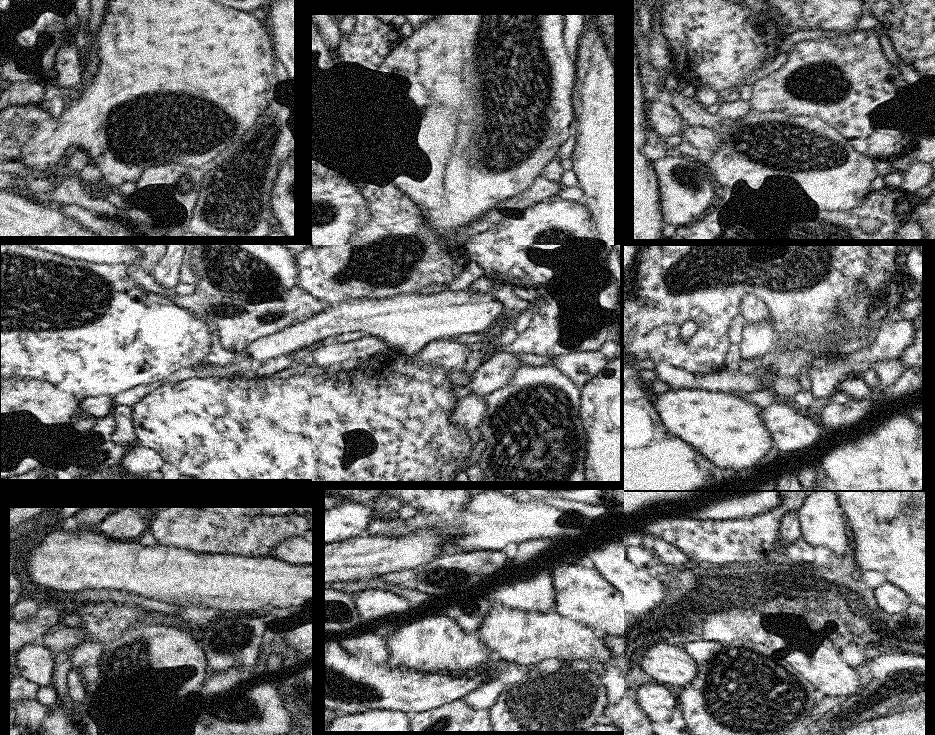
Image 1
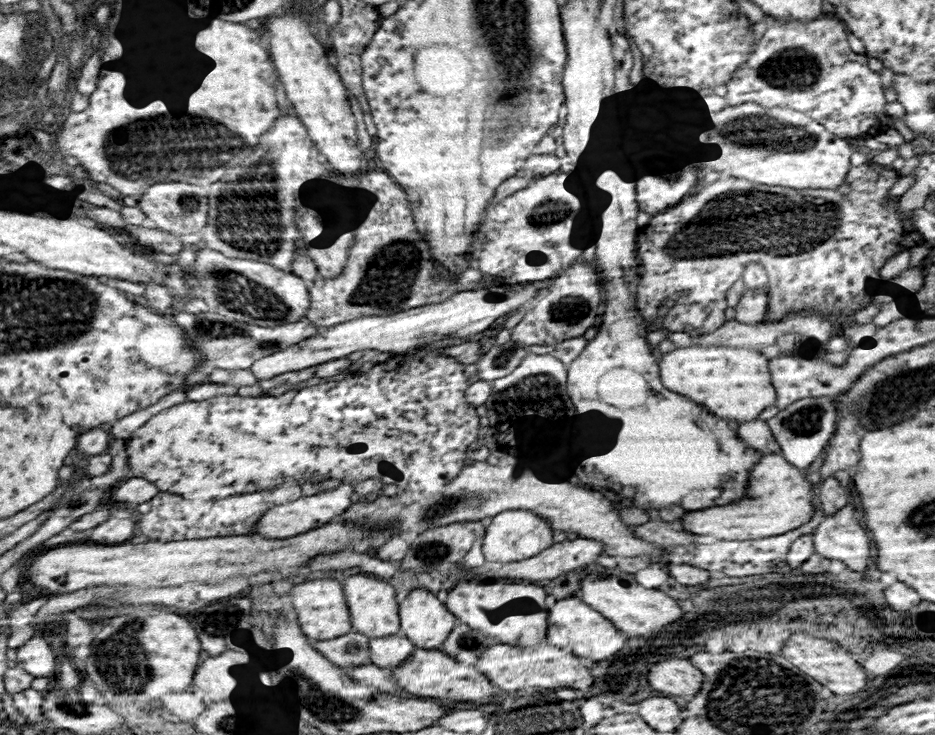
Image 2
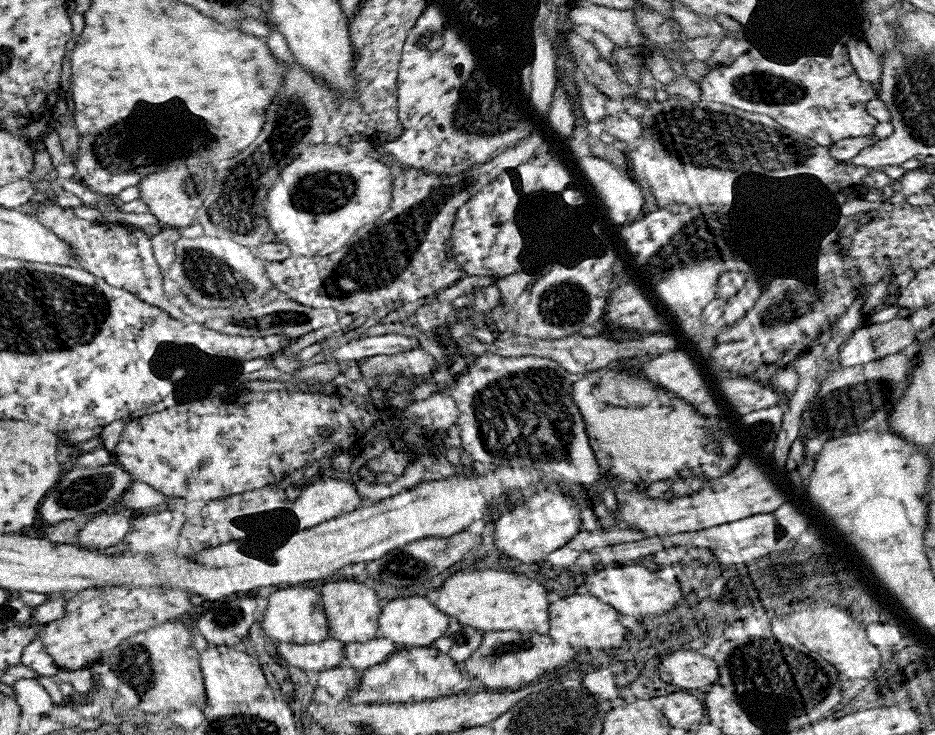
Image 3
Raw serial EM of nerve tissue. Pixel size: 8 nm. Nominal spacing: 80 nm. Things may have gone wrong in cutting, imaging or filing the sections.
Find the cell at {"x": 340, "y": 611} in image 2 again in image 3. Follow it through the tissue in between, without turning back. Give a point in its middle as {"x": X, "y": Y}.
{"x": 290, "y": 616}

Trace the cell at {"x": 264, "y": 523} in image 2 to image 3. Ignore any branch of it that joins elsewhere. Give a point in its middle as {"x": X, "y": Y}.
{"x": 323, "y": 500}

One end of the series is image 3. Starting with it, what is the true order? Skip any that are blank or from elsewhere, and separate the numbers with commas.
3, 1, 2

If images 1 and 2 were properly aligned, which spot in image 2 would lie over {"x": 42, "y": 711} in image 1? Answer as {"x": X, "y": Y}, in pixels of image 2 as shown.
{"x": 35, "y": 696}

